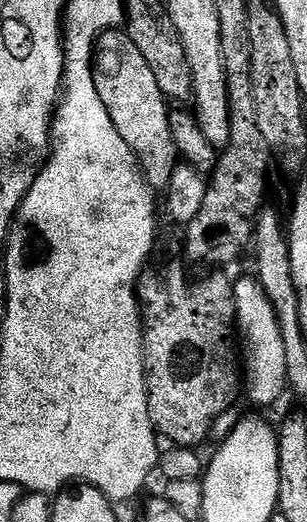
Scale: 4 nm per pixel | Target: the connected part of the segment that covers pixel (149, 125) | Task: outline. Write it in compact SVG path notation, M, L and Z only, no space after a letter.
M125 30L104 31L94 48L94 84L100 101L112 117L112 125L120 137L138 156L138 166L146 183L155 192L165 192L168 181L180 161L176 141L172 141L170 132L170 113L168 100L160 93L148 61L140 54L140 49L132 42L132 37Z

